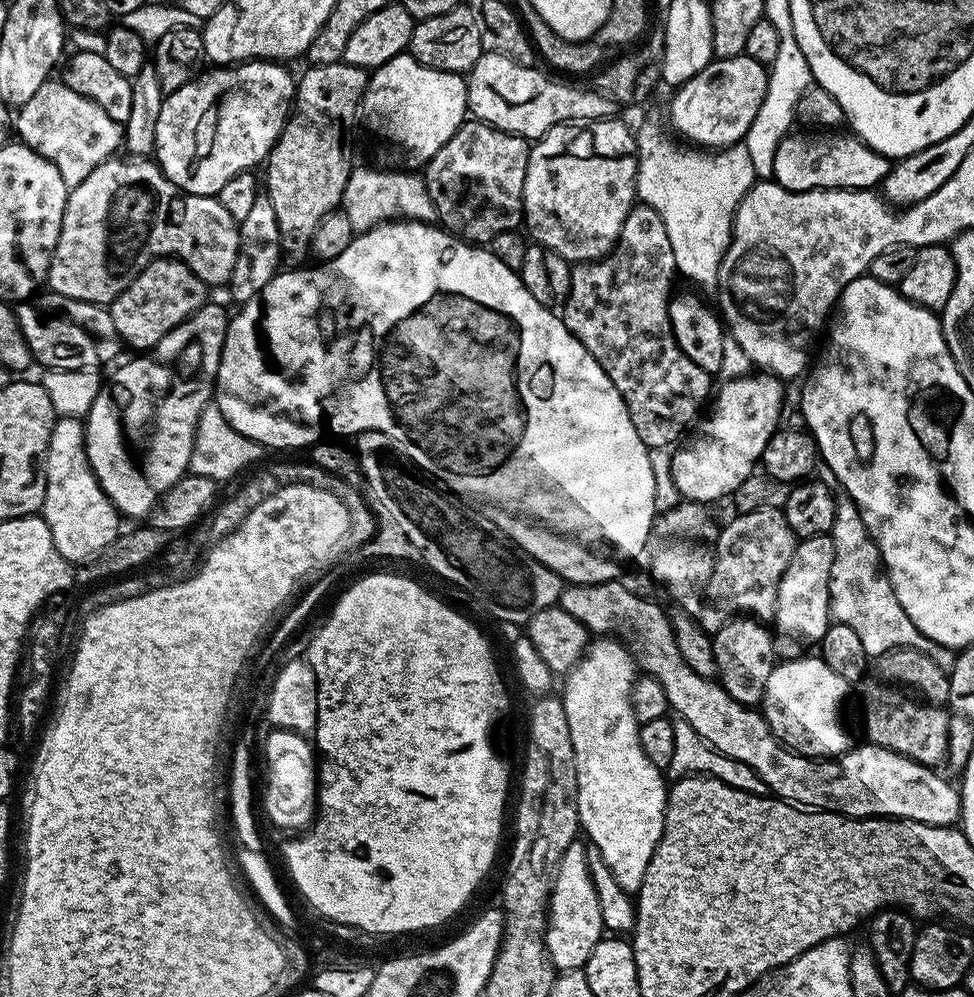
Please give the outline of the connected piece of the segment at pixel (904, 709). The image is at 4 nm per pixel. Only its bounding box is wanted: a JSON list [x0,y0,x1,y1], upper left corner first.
[862,648,950,768]

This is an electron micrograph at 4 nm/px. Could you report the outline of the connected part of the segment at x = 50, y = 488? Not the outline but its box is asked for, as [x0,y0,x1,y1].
[42,416,122,562]

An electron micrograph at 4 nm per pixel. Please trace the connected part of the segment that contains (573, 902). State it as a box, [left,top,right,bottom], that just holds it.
[544,843,606,970]

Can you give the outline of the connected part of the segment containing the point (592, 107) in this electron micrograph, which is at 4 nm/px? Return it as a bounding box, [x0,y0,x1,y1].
[467,52,617,142]

